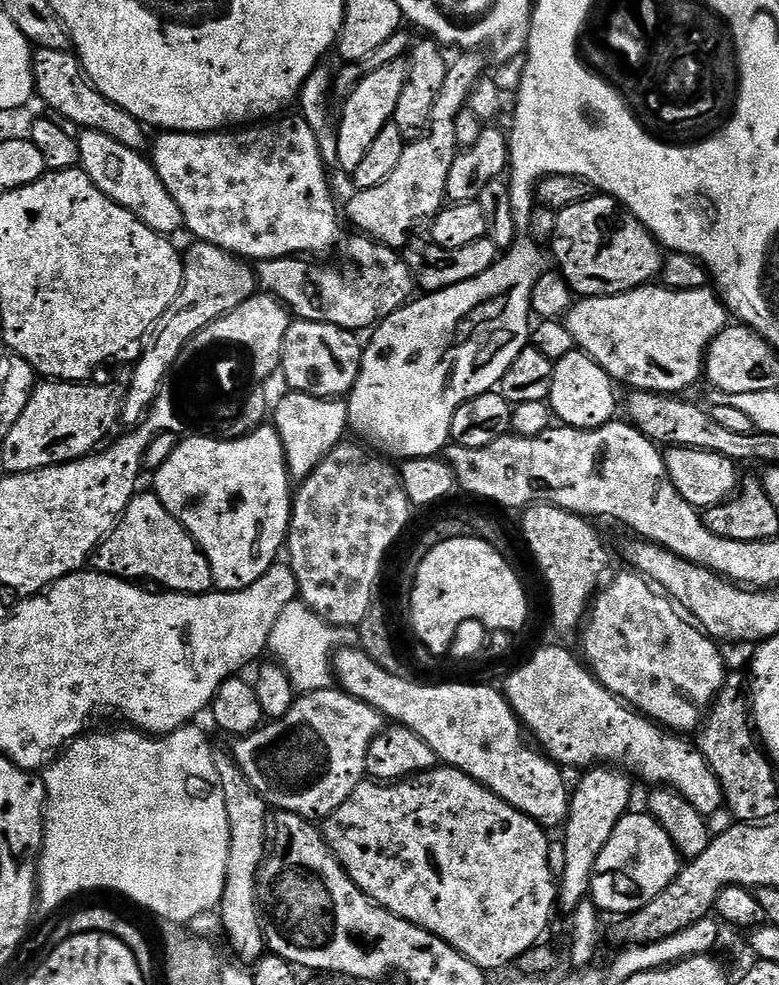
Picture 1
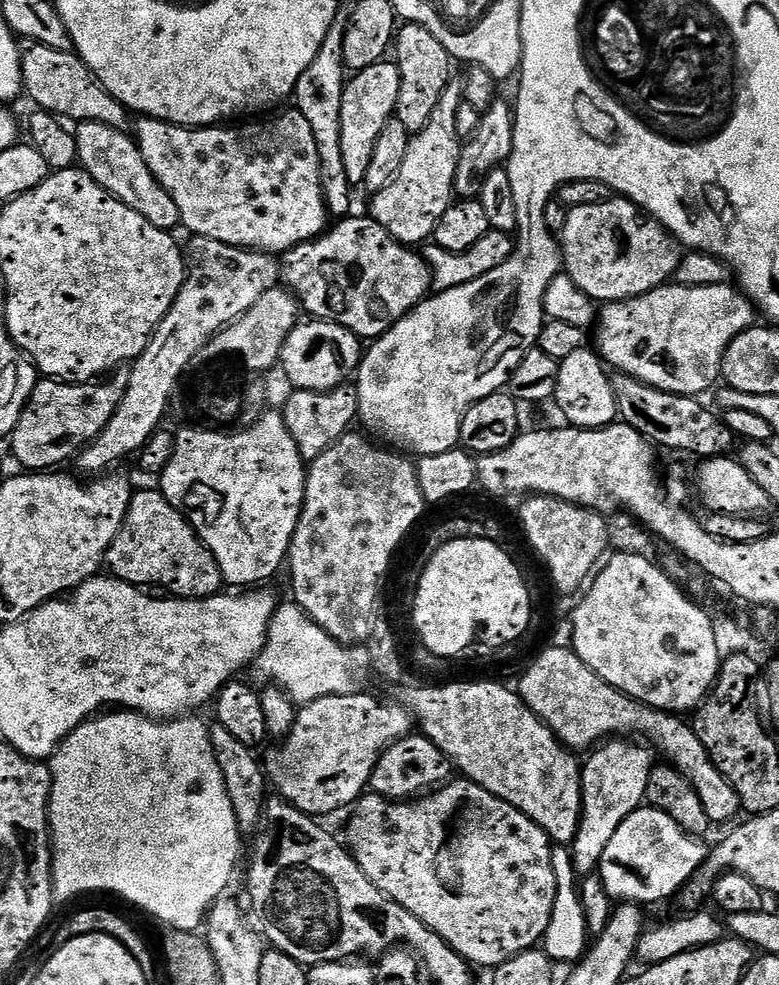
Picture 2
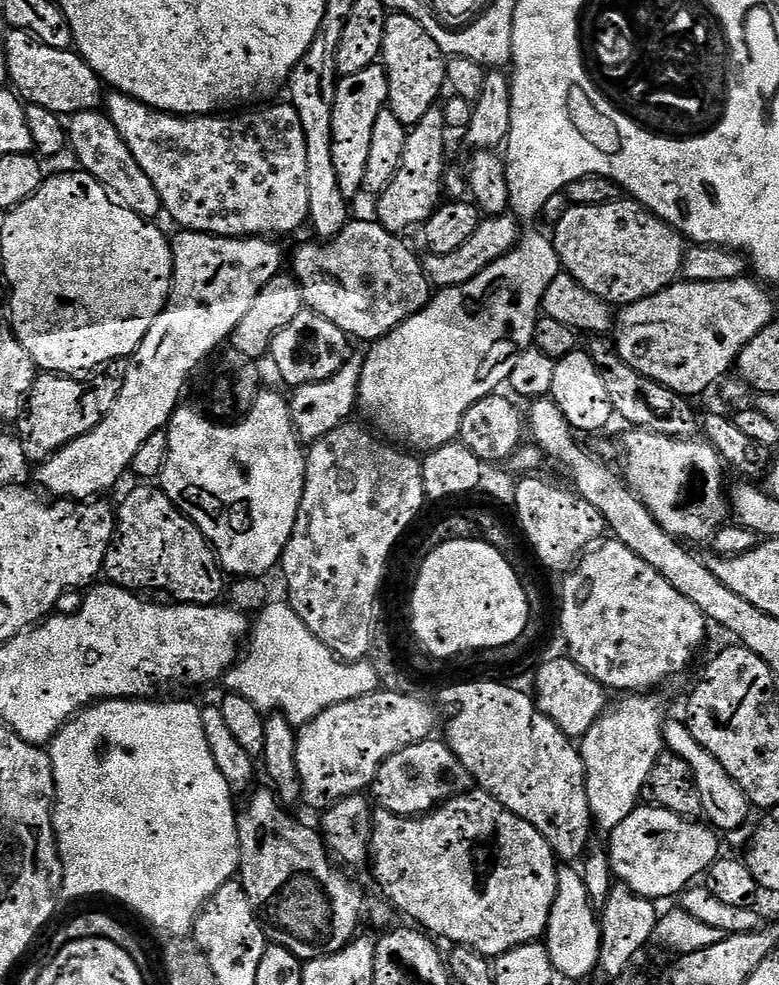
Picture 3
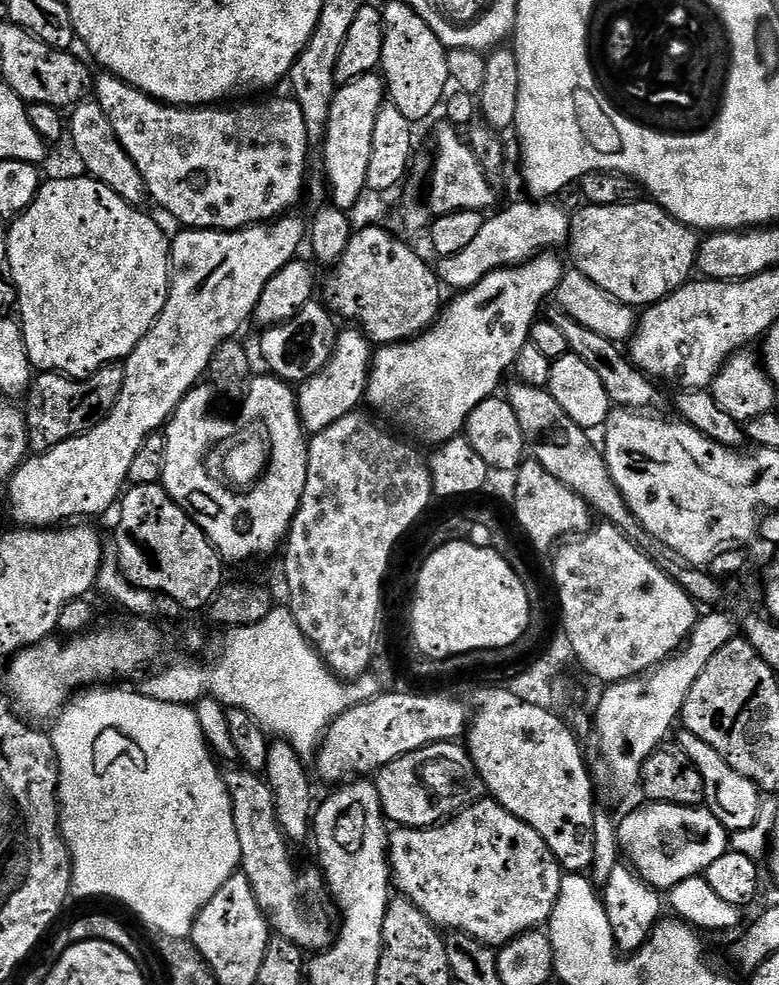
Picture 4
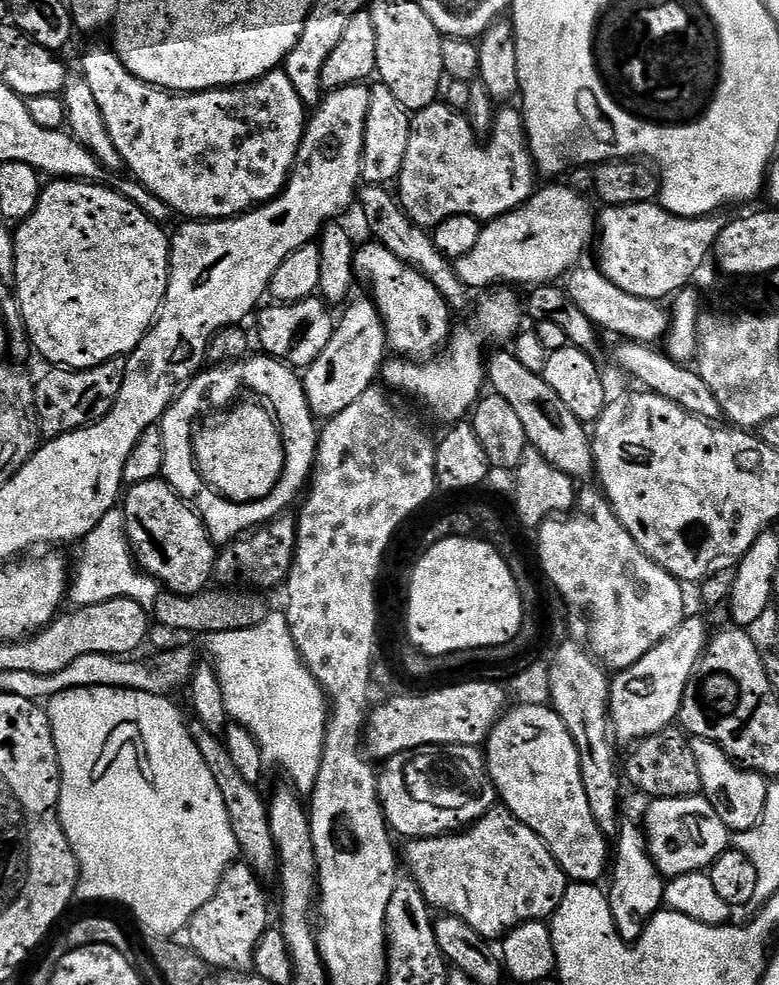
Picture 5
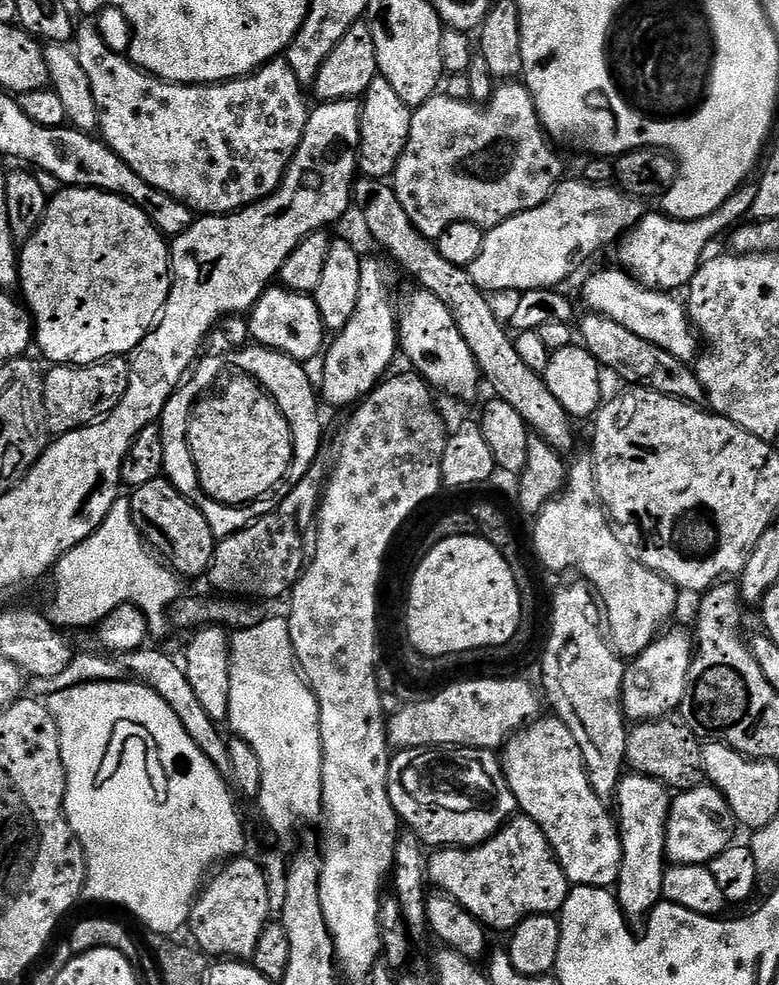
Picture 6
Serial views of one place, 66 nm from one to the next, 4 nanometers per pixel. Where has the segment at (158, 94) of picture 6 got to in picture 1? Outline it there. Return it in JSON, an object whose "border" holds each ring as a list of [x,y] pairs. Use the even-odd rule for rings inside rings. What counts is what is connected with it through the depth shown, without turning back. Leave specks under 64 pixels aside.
{"border":[[[288,115],[243,130],[161,131],[157,140],[155,137],[150,148],[152,167],[158,178],[162,178],[162,186],[170,190],[170,198],[178,202],[184,228],[192,231],[197,241],[218,246],[248,262],[277,260],[283,256],[304,258],[312,254],[308,252],[324,252],[335,246],[340,224],[336,221],[336,204],[328,185],[329,169],[318,150],[314,130],[310,130],[303,116]]]}

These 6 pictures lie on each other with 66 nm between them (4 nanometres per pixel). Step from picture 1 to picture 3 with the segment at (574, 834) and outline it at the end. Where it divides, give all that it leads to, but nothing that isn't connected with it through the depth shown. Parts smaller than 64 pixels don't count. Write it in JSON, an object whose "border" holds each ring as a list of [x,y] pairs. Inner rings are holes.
{"border":[[[628,694],[615,704],[616,701],[605,711],[604,715],[594,722],[594,726],[590,726],[587,734],[579,737],[578,740],[580,756],[584,759],[584,785],[590,802],[592,819],[595,827],[599,831],[601,828],[604,834],[610,834],[623,820],[630,818],[630,814],[641,803],[645,795],[650,770],[654,770],[654,766],[665,751],[666,713],[664,713],[663,702],[656,697],[656,694]]]}

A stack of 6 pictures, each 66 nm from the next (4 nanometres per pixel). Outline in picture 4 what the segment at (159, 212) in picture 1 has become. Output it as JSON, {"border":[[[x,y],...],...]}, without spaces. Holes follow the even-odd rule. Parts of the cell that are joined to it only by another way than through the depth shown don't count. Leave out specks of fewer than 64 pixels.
{"border":[[[81,102],[71,109],[70,119],[66,124],[67,131],[72,136],[72,148],[76,151],[78,159],[84,163],[83,171],[93,180],[102,182],[114,190],[128,204],[143,205],[143,200],[149,199],[148,187],[138,174],[138,166],[126,154],[122,142],[118,142],[118,134],[114,134],[114,126],[110,126],[110,118],[100,109],[95,102]],[[89,103],[89,104],[88,104]]]}

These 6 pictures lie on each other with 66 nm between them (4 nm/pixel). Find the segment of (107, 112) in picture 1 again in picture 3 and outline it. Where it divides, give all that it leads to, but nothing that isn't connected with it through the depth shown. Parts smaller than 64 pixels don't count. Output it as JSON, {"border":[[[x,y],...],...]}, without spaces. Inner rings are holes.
{"border":[[[17,28],[5,31],[2,50],[6,54],[8,79],[21,101],[46,106],[54,114],[71,118],[80,112],[95,112],[105,103],[106,85],[80,53],[37,42],[29,32]]]}

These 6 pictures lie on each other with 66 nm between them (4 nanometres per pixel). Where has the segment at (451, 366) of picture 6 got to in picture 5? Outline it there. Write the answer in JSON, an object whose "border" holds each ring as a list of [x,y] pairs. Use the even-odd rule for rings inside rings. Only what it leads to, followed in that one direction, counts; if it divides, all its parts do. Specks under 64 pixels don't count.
{"border":[[[375,242],[361,243],[356,250],[356,279],[361,285],[372,284],[371,299],[380,311],[380,317],[384,319],[384,328],[388,331],[388,347],[397,357],[432,358],[449,343],[454,323],[452,324],[453,313],[448,304],[442,294],[438,294],[434,282],[430,282],[430,278],[423,276],[417,268],[402,262],[398,254],[392,254],[390,250],[386,250],[386,246]]]}

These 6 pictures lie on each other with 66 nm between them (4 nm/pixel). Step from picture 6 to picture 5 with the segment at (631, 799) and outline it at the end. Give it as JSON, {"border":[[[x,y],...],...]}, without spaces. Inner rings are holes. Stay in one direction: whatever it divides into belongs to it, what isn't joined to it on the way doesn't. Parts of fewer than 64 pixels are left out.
{"border":[[[621,827],[614,844],[614,863],[610,868],[612,885],[607,885],[606,895],[616,932],[629,942],[639,941],[648,921],[665,907],[664,885],[666,877],[660,873],[648,852],[648,837],[636,828]]]}

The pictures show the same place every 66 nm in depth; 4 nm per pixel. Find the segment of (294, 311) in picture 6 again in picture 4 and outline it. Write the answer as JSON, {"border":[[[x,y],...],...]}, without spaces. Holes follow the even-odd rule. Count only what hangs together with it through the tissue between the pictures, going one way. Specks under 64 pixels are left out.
{"border":[[[319,303],[306,305],[294,318],[284,324],[263,329],[262,332],[264,337],[260,340],[260,356],[268,363],[267,371],[273,376],[287,380],[293,386],[299,386],[305,380],[314,378],[314,374],[318,374],[330,362],[332,351],[336,348],[337,321],[333,313],[323,303]]]}

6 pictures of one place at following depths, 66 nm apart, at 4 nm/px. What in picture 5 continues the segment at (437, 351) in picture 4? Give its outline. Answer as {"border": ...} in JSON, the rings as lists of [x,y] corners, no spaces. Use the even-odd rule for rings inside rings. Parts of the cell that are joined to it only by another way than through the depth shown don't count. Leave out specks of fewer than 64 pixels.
{"border":[[[496,290],[485,295],[488,297],[476,308],[476,332],[472,328],[457,327],[451,333],[450,343],[435,358],[423,362],[412,358],[389,359],[382,369],[383,383],[393,393],[405,392],[421,400],[438,419],[445,420],[445,425],[463,421],[476,407],[485,391],[483,388],[486,388],[486,351],[480,345],[480,339],[496,344],[492,346],[504,346],[507,340],[508,343],[515,341],[521,331],[522,300],[512,292],[515,291]]]}

